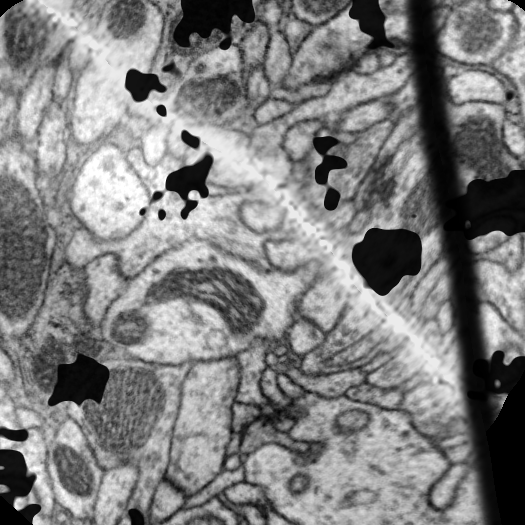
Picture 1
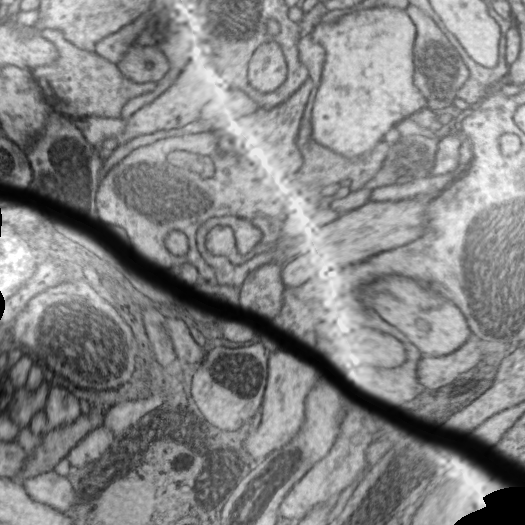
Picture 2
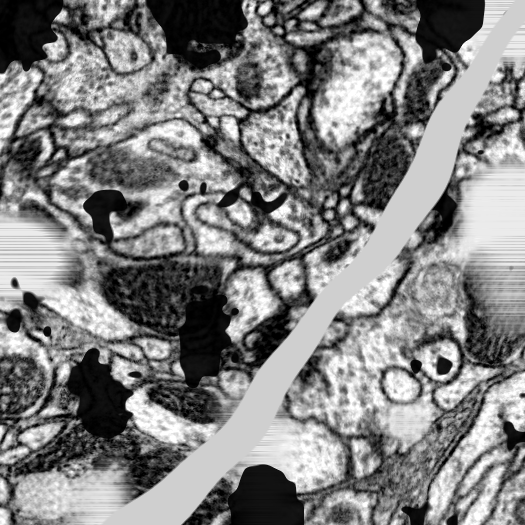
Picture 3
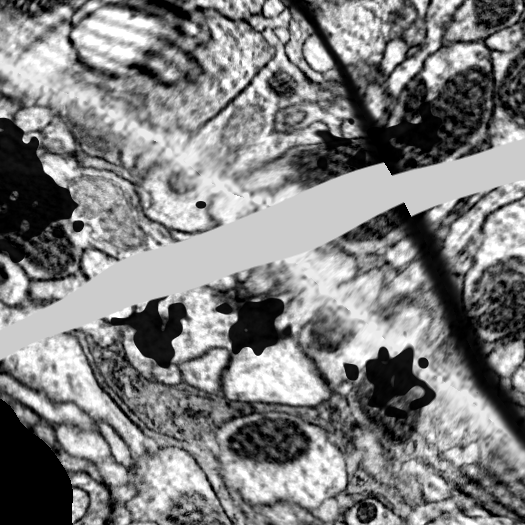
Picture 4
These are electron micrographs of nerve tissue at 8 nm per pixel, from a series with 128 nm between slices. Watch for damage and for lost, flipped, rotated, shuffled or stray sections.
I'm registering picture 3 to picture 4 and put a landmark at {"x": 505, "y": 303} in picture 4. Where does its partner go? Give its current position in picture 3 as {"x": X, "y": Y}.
{"x": 2, "y": 395}

